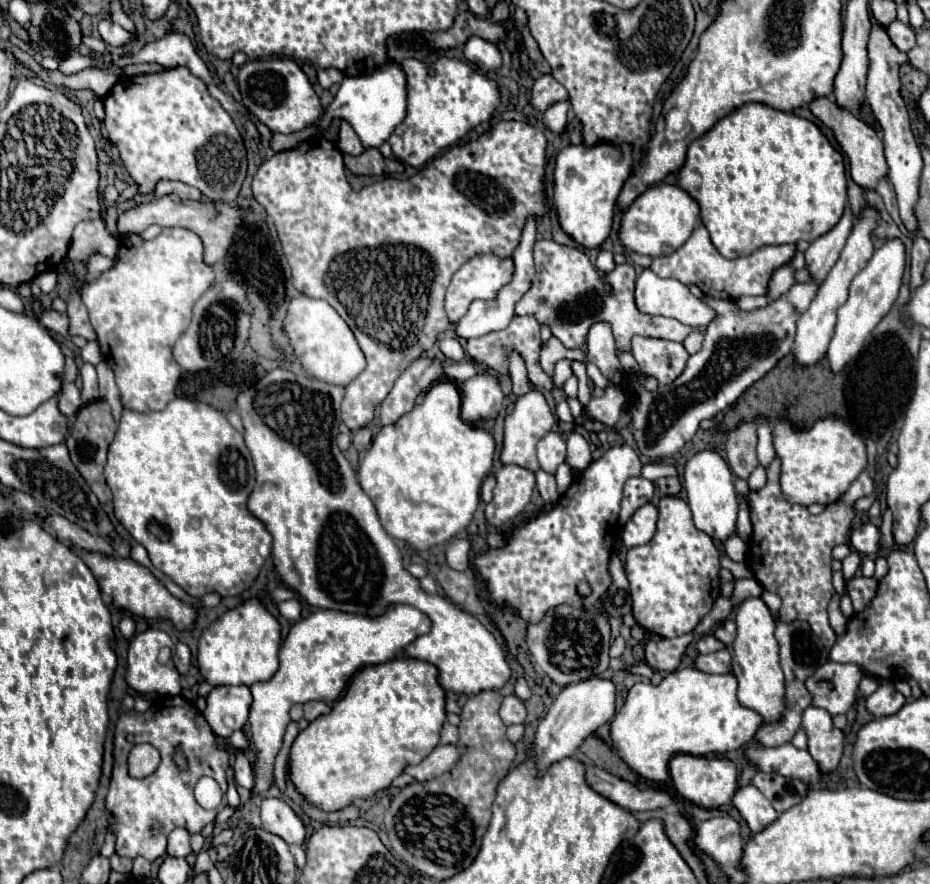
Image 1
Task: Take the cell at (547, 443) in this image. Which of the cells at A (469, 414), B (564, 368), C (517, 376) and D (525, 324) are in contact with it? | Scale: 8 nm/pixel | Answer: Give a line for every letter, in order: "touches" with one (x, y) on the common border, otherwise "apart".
A: apart
B: apart
C: apart
D: apart

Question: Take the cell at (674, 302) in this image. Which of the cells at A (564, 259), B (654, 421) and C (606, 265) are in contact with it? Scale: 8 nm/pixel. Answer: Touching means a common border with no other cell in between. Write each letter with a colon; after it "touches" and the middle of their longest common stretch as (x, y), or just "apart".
A: touches (655, 314)
B: touches (713, 309)
C: apart

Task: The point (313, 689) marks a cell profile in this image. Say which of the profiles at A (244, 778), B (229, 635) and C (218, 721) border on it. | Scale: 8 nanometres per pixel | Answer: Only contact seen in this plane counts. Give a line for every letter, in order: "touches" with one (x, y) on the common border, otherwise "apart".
A: touches (254, 778)
B: touches (276, 669)
C: touches (250, 703)

